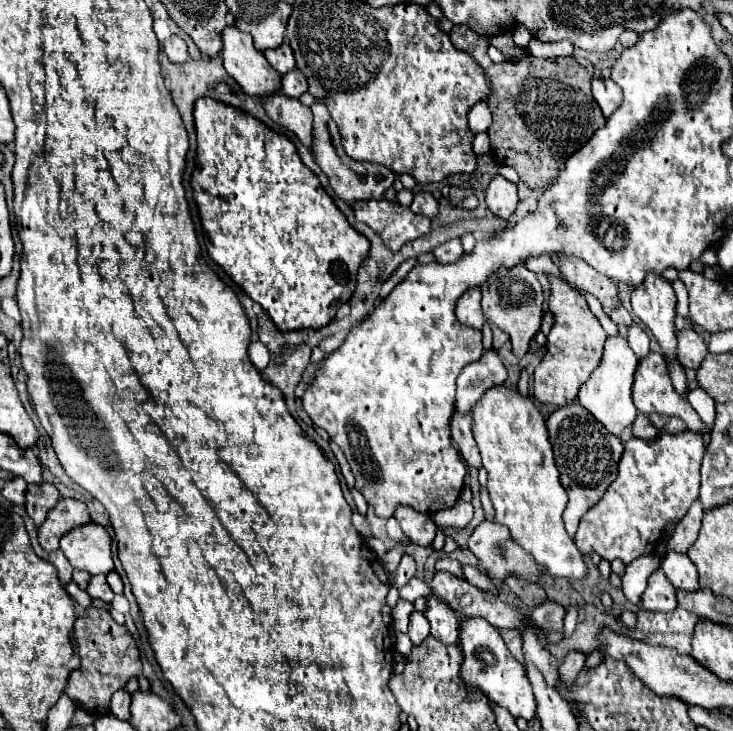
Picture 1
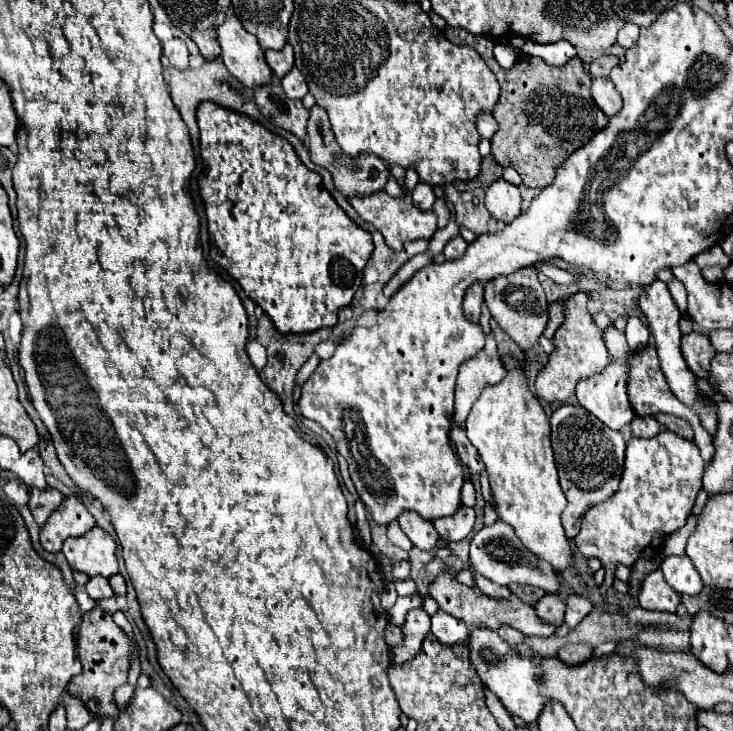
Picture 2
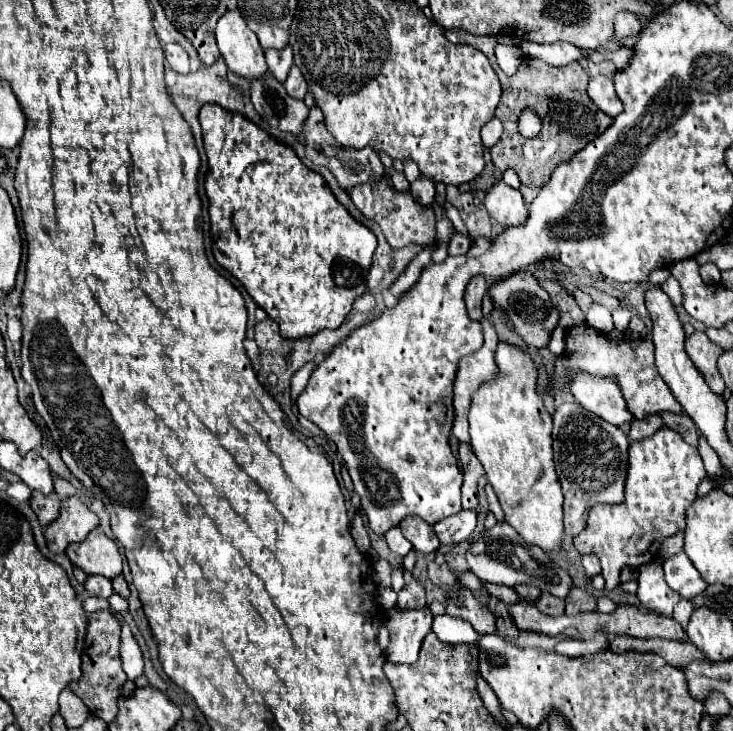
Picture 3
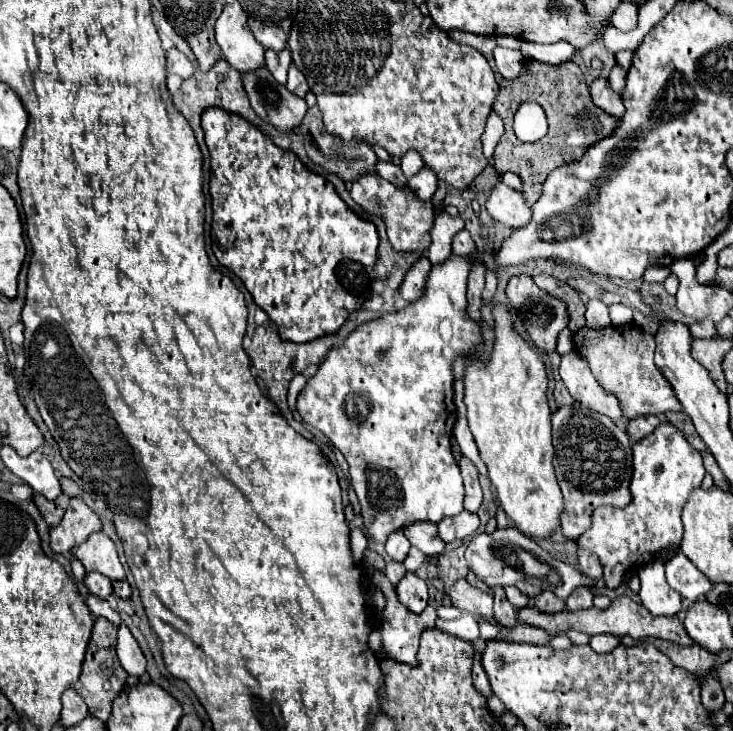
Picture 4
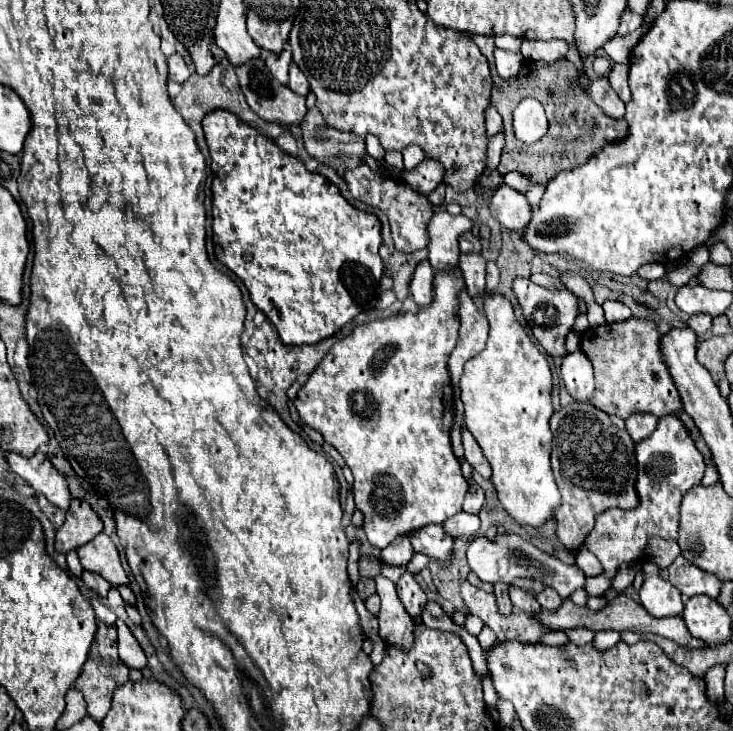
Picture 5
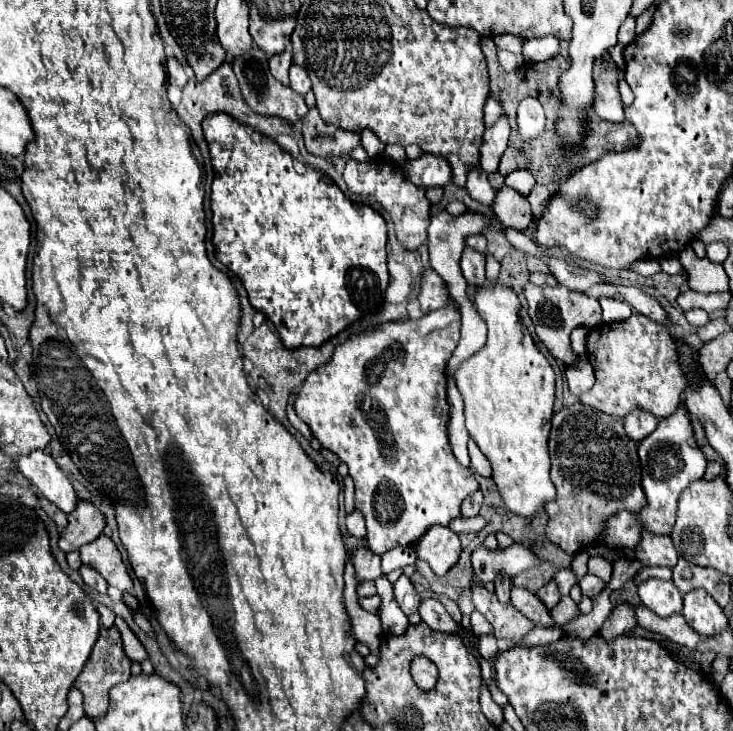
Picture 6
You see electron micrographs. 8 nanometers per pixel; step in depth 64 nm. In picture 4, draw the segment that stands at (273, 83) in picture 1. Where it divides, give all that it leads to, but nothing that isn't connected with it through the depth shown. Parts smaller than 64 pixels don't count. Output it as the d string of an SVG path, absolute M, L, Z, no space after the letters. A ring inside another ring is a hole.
M238 2L226 4L224 12L216 20L216 42L222 56L240 74L248 74L264 66L264 48L252 36L246 24L246 14Z

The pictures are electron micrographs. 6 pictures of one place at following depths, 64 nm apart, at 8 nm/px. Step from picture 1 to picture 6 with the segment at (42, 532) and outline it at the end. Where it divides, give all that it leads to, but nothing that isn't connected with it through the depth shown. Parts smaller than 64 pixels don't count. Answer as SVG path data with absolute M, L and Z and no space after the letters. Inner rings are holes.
M78 500L78 506L68 514L68 526L60 532L58 546L64 552L80 550L80 546L96 540L106 526L102 512L98 512L90 502Z

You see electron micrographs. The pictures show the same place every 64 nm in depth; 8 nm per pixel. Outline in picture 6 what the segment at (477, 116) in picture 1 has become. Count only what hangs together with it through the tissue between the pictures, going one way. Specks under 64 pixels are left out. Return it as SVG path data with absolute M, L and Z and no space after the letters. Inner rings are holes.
M490 98L490 100L486 102L486 106L484 106L484 122L486 122L486 126L496 124L496 122L500 120L500 114L502 114L500 104L496 104L496 100Z

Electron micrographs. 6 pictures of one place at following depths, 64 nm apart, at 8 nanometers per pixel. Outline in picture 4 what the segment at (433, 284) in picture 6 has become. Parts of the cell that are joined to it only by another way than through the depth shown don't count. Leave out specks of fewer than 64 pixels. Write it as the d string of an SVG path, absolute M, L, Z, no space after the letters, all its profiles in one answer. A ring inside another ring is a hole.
M420 256L420 260L416 260L416 264L406 272L404 282L400 284L398 296L404 298L406 302L418 300L424 292L424 282L426 282L426 276L428 276L430 268L432 268L430 260L426 256Z

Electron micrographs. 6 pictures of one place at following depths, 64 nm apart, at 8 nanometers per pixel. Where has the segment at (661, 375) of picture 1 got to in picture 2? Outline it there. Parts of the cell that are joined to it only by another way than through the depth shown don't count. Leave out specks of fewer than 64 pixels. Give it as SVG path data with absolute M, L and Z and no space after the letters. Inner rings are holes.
M646 346L640 352L634 352L630 358L630 378L628 378L628 396L630 396L630 404L634 408L634 412L638 416L656 416L660 412L664 414L672 414L688 420L694 428L694 440L702 452L702 458L706 462L710 462L710 456L714 454L714 446L712 446L712 438L706 432L706 428L700 424L700 418L696 416L696 412L692 412L692 408L688 408L686 404L682 404L680 400L676 400L676 396L672 396L668 382L664 380L664 372L660 372L660 360L656 356L656 350L652 346ZM708 442L708 446L706 446Z

